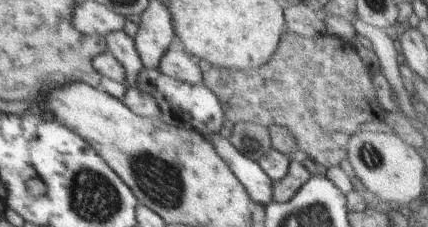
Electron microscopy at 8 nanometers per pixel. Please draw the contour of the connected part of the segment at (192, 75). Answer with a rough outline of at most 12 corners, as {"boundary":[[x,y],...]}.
{"boundary":[[167,49],[159,72],[202,84],[199,61],[188,52]]}

